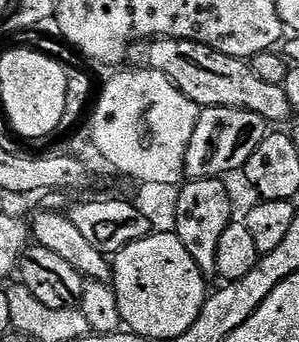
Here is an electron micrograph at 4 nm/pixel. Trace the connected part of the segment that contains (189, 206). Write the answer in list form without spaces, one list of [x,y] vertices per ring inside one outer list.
[[[194,178],[186,181],[178,192],[178,216],[176,235],[183,248],[187,248],[191,260],[199,264],[199,272],[206,280],[217,278],[219,268],[219,240],[234,221],[233,198],[226,183],[220,178]]]

